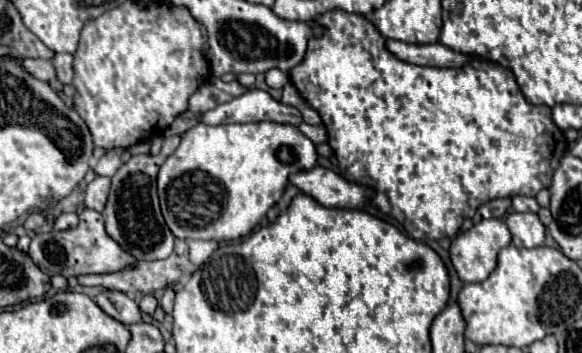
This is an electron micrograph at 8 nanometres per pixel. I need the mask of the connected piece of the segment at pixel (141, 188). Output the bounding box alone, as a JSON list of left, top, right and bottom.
[103,136,181,260]

